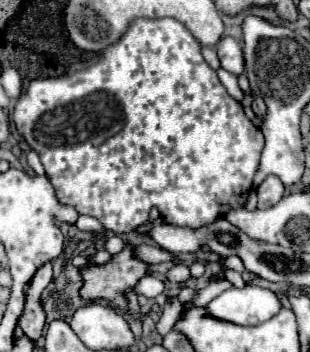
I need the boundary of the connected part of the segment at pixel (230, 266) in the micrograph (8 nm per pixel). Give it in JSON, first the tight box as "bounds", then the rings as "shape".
{"bounds":[222,256,244,274],"shape":[[[226,256],[222,260],[222,274],[224,270],[236,270],[236,272],[242,272],[244,270],[244,262],[240,256]]]}

